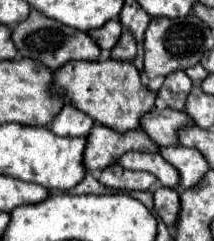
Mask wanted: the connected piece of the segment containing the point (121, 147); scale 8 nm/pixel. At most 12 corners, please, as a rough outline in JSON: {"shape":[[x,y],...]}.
{"shape":[[94,126],[86,140],[88,172],[130,150],[160,150],[140,128],[120,134]]}

